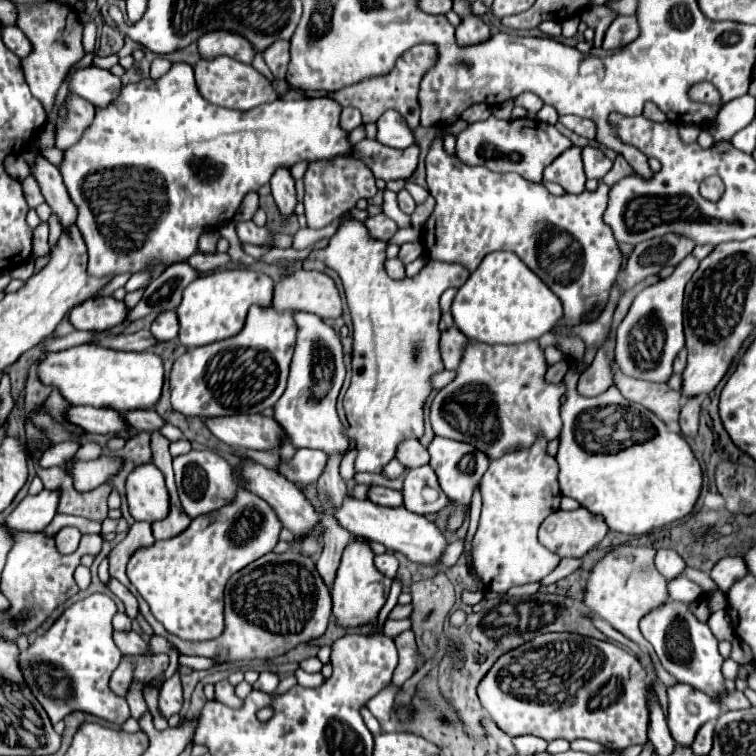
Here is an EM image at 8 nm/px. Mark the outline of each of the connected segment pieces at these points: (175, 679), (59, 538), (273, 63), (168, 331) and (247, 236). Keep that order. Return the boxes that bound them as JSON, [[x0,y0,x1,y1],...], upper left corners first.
[[158,674,182,718],[54,526,80,554],[264,40,290,78],[152,312,178,342],[236,221,272,244]]

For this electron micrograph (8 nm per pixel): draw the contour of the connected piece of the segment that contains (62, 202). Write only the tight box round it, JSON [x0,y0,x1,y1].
[32,156,76,232]

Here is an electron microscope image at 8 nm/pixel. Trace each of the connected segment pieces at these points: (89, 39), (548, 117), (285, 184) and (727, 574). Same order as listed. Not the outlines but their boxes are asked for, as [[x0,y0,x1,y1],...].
[[82,22,96,54],[536,106,558,126],[270,168,296,218],[710,558,748,592]]

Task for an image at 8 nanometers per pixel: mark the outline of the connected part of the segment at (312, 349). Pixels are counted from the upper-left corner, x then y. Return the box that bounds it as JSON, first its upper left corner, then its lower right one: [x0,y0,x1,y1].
[274,312,352,586]

